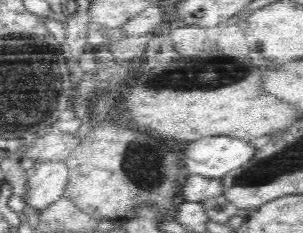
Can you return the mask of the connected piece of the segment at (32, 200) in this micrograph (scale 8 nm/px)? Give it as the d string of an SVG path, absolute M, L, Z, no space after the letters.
M66 159L26 164L25 170L28 178L28 194L22 203L43 210L52 201L64 195L69 177L69 166L67 166Z

